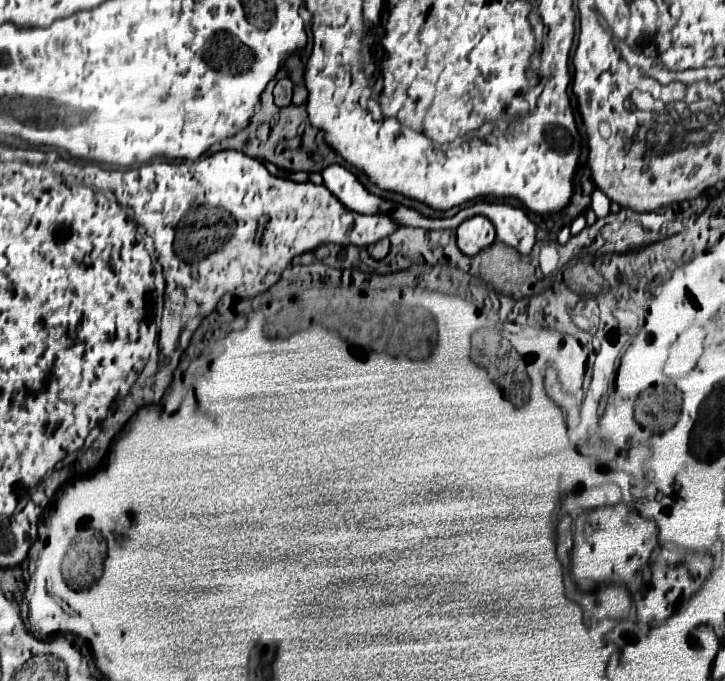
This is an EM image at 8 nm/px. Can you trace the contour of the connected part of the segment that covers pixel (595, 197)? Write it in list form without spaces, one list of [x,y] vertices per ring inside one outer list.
[[[595,189],[591,195],[590,207],[595,212],[596,216],[603,218],[609,214],[610,211],[610,199],[599,189]]]

